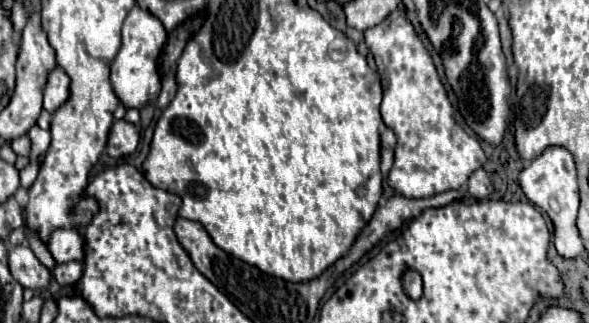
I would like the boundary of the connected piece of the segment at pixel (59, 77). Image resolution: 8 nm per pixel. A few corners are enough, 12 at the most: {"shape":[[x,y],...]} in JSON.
{"shape":[[55,68],[45,86],[43,108],[53,114],[69,98],[69,76]]}

